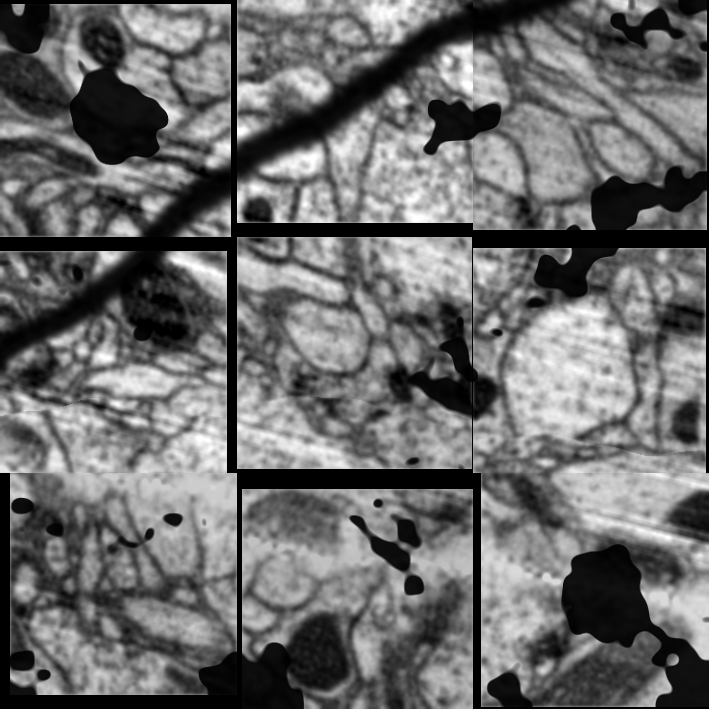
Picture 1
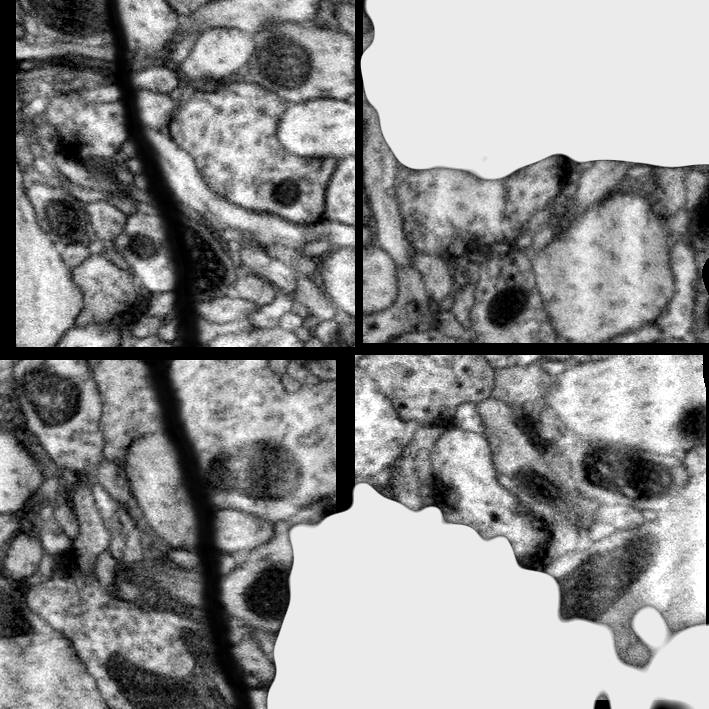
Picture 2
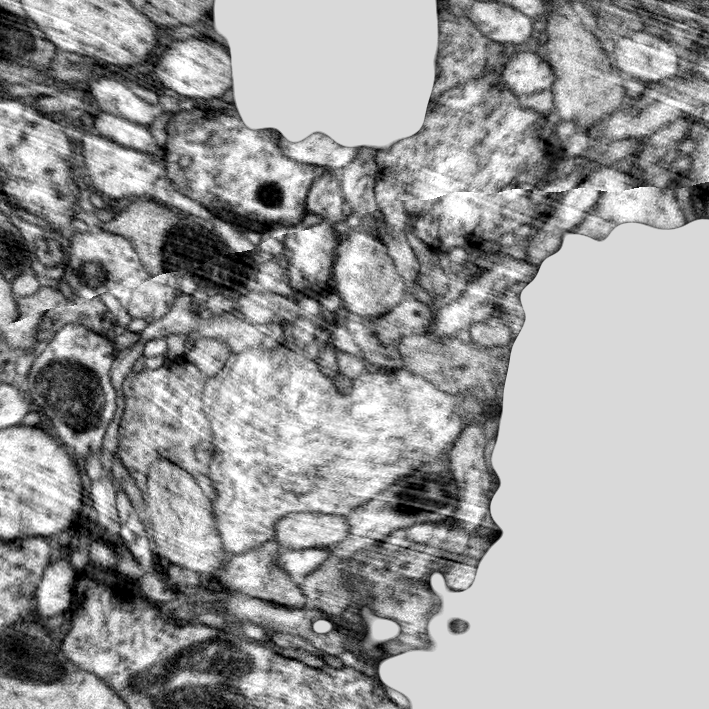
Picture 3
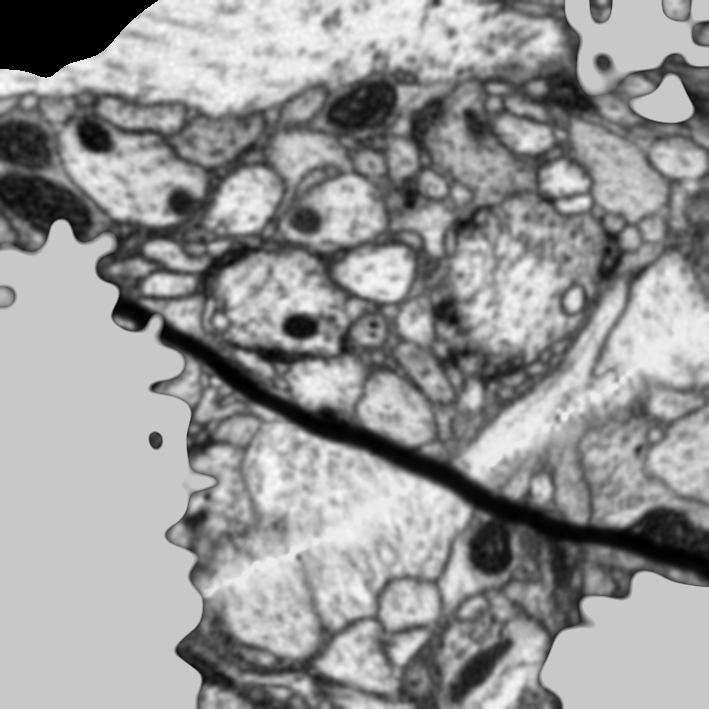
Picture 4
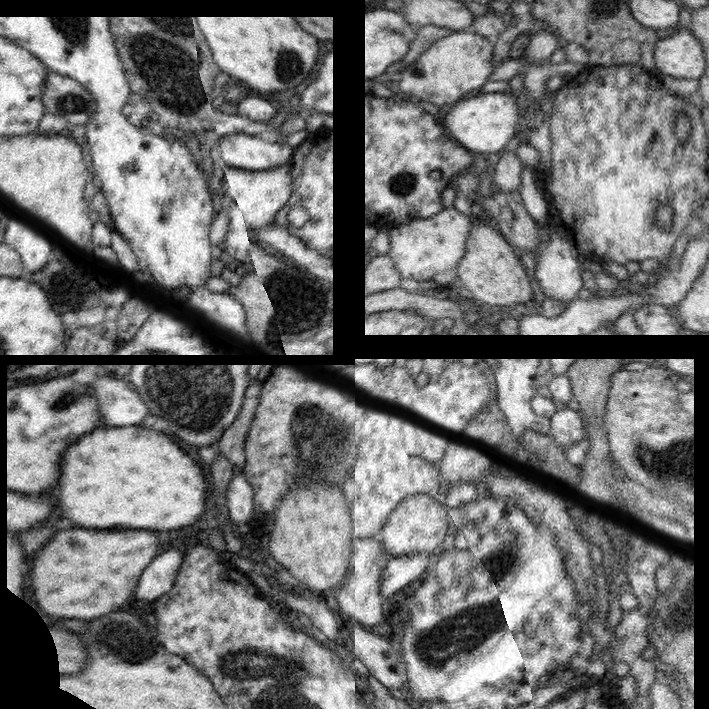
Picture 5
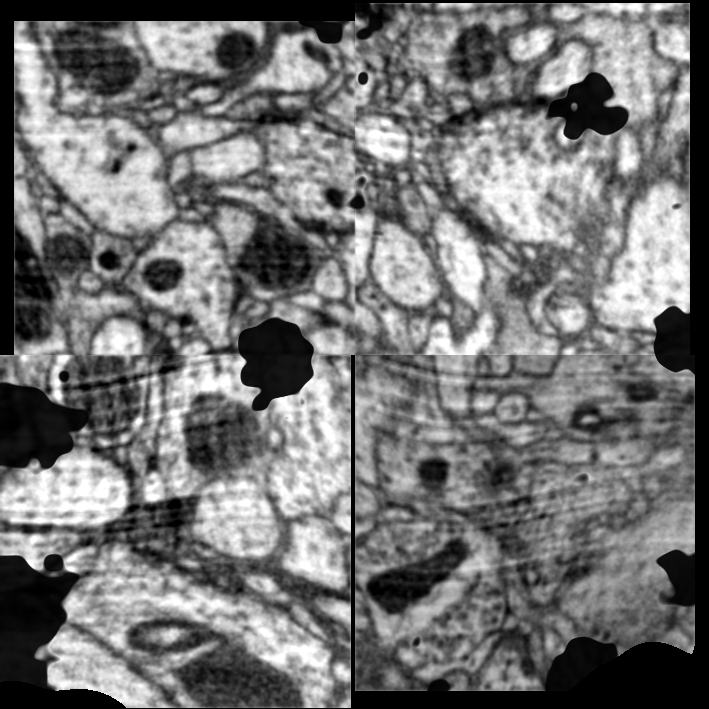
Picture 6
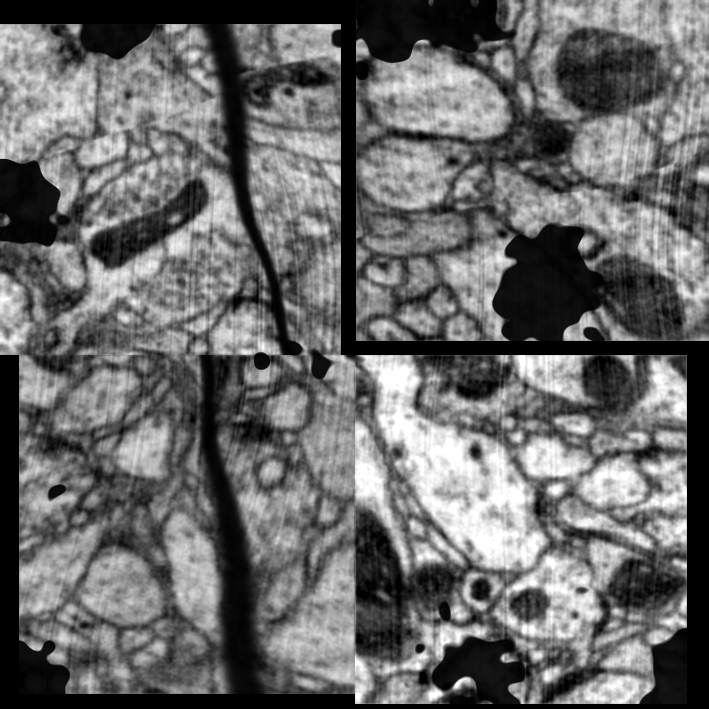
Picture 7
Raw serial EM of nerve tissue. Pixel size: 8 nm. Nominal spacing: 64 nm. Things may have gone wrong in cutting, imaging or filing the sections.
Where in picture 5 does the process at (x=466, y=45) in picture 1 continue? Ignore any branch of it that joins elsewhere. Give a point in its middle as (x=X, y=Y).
(x=651, y=9)

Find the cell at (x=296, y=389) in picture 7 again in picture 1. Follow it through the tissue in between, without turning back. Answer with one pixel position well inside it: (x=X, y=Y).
(x=495, y=161)

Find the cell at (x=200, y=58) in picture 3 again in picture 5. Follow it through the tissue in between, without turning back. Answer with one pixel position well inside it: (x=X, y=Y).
(x=377, y=39)

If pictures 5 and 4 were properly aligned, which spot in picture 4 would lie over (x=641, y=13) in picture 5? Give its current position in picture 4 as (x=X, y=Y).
(x=516, y=144)

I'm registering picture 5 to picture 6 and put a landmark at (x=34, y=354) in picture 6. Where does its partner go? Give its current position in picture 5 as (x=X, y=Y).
(x=77, y=323)

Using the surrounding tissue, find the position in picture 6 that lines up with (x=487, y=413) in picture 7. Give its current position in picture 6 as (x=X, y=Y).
(x=122, y=101)

